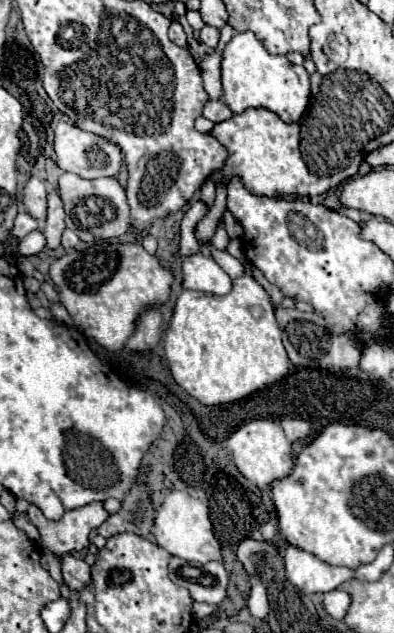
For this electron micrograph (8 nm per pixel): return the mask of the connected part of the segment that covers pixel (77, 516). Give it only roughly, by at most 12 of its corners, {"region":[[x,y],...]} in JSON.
{"region":[[100,501],[46,519],[36,505],[28,519],[42,547],[58,557],[86,549],[106,521]]}

